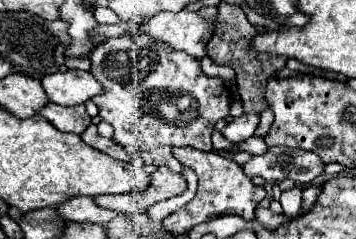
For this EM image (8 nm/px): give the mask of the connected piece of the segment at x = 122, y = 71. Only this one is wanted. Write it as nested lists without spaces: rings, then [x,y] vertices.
[[[144,34],[118,36],[102,42],[90,56],[90,72],[102,84],[102,94],[94,96],[94,104],[100,108],[102,120],[112,124],[114,140],[122,146],[132,146],[144,158],[146,164],[168,166],[174,172],[182,172],[182,164],[172,156],[174,146],[196,146],[200,150],[212,150],[212,132],[218,120],[230,114],[230,98],[220,78],[208,78],[200,70],[200,62],[186,52],[176,52]]]

